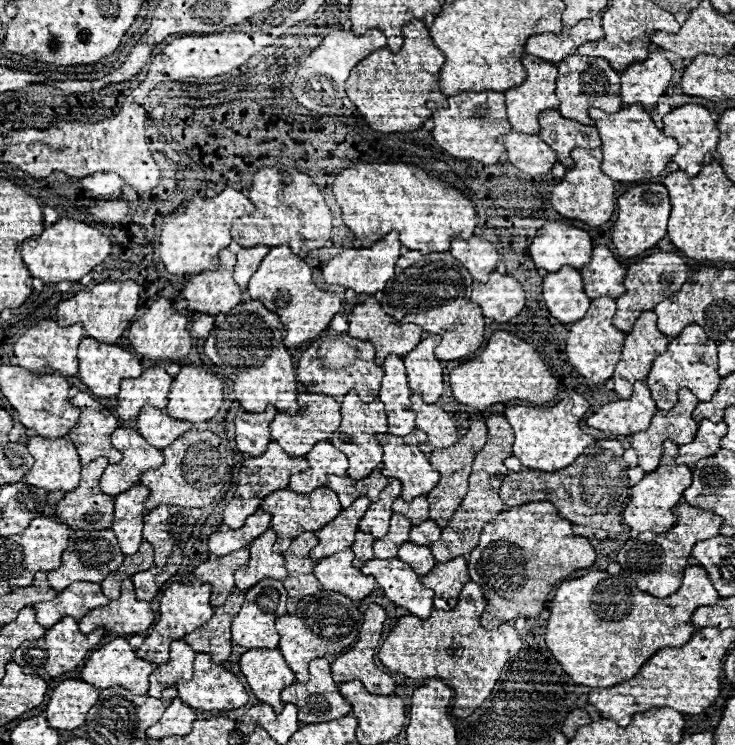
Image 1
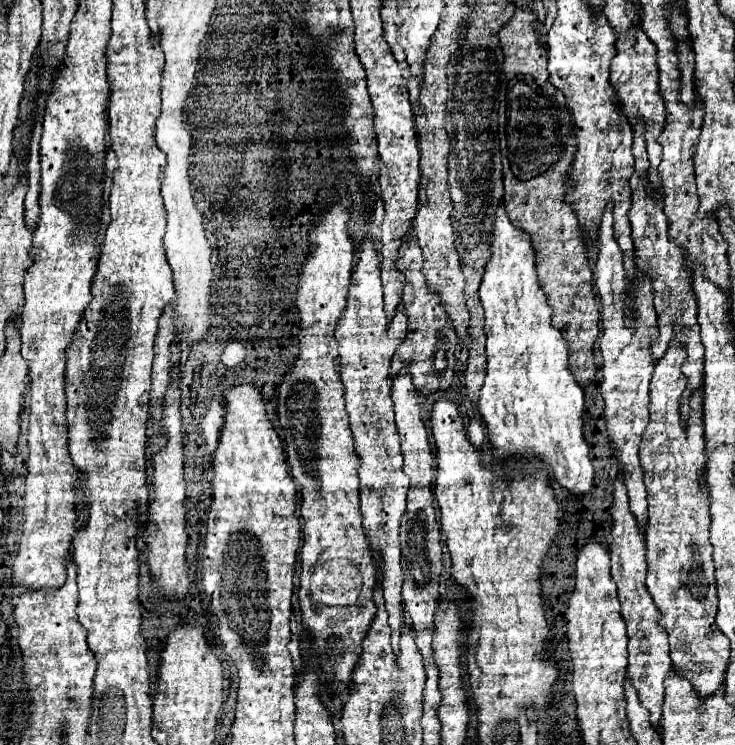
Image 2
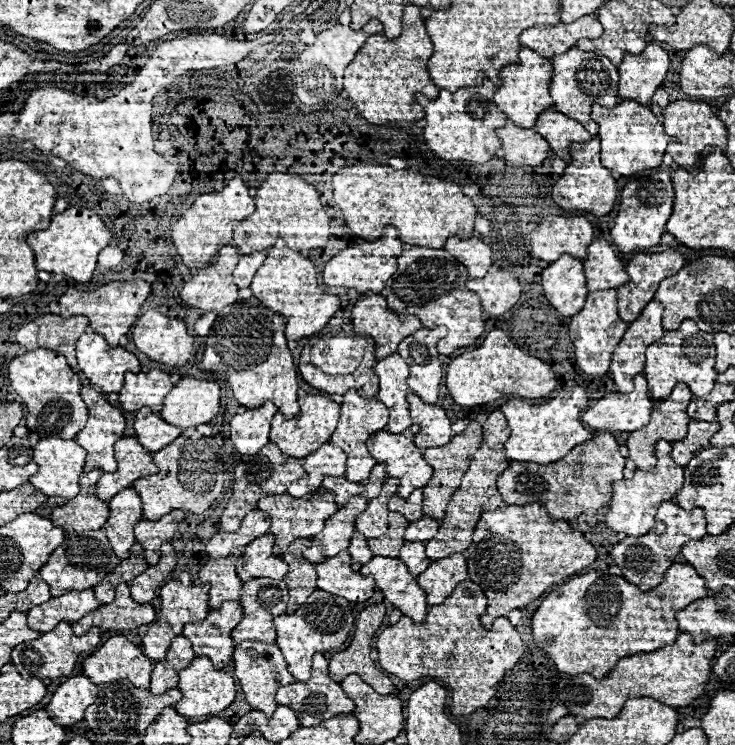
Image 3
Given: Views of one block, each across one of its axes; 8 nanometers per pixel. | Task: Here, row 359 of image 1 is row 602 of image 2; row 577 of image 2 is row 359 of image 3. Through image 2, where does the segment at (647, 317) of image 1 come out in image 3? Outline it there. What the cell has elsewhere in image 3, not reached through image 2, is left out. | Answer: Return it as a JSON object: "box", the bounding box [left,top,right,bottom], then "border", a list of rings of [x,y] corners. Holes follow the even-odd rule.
{"box":[610,302,664,392],"border":[[[650,302],[640,316],[628,324],[628,330],[612,354],[610,374],[618,386],[618,392],[630,392],[636,374],[642,374],[646,364],[646,348],[664,336],[662,328],[664,306],[660,302]]]}

